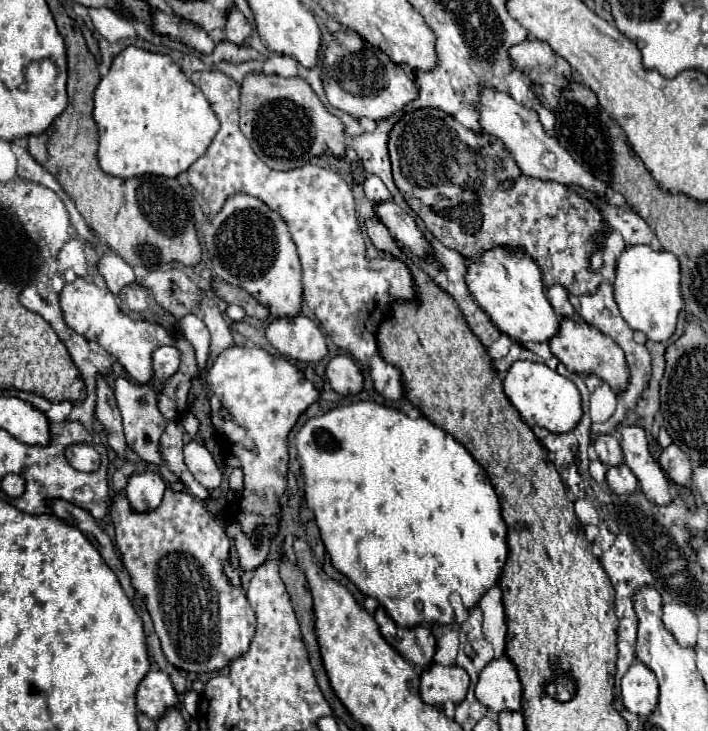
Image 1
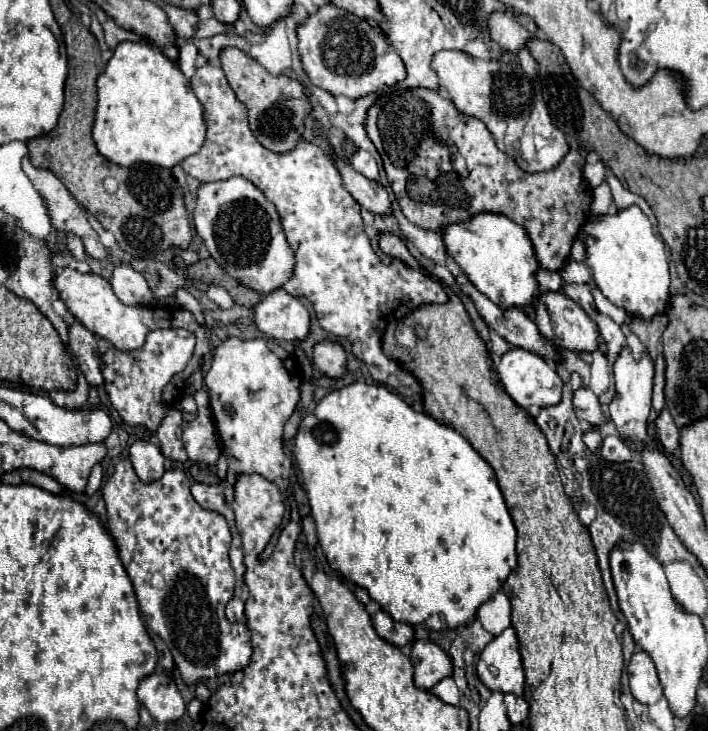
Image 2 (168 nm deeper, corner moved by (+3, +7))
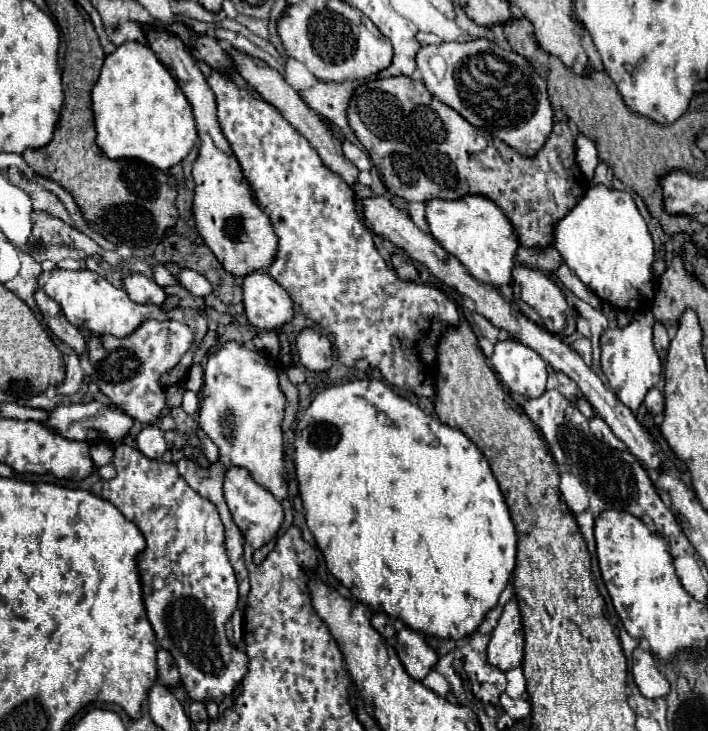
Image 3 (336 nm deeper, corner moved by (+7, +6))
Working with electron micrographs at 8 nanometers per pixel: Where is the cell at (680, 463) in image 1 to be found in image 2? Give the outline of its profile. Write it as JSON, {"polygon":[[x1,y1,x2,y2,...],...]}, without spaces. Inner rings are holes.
{"polygon":[[666,408,658,416,656,426,658,426,658,440,660,440,662,448,664,448,664,452,674,454,678,450,678,446,680,446,680,430,674,424,674,420,672,420,672,416,670,416,670,412]]}

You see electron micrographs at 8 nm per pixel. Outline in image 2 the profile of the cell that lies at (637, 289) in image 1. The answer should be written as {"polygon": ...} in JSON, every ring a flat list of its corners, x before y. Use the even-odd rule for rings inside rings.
{"polygon":[[638,206,622,210,614,216,602,216,598,220,590,220,582,232,586,236,586,264,592,268,592,276,600,292,618,308,624,308,634,318,650,322,654,316,664,314,668,310,670,300,670,272,668,272,668,254,664,248,664,240,652,232,652,224,642,214]]}

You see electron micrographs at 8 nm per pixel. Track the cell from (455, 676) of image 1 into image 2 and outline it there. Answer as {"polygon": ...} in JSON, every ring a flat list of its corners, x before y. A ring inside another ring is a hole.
{"polygon":[[414,640,410,660,414,664,414,684,422,690,430,690,440,680,452,676,452,660,434,642]]}

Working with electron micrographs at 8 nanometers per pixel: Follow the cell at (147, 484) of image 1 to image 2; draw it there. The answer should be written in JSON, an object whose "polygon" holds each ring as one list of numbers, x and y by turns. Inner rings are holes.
{"polygon":[[134,442,130,446,130,462,138,478,146,484,160,480,160,476,164,474,164,456,160,454,160,448,152,442]]}

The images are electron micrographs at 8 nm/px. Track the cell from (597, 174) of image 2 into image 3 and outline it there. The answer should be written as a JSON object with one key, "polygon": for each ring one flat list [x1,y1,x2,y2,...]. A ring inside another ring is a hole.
{"polygon":[[576,135,576,141,574,141,574,149,576,149,576,163,580,165,584,177,588,181,592,181,594,177,594,169,598,165,598,151,596,151,596,145,592,139,588,139,586,135]]}

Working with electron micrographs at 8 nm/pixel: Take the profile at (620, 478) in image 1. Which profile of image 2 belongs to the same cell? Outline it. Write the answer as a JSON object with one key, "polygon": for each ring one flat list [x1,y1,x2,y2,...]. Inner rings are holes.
{"polygon":[[606,436,604,442,602,442,602,448,600,448,600,454,602,454,604,460,618,462,618,464,630,462,634,458,634,454,630,452,628,444,618,436]]}

